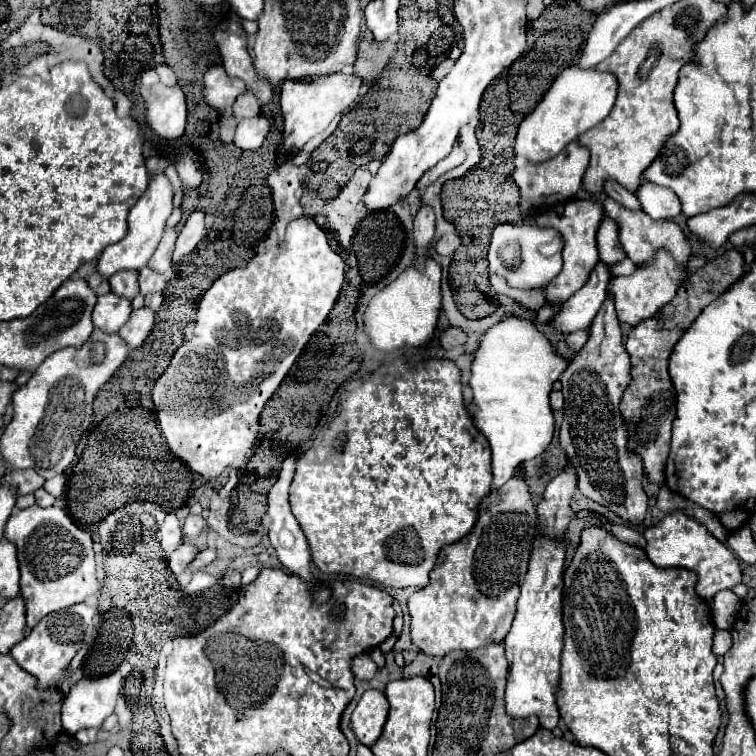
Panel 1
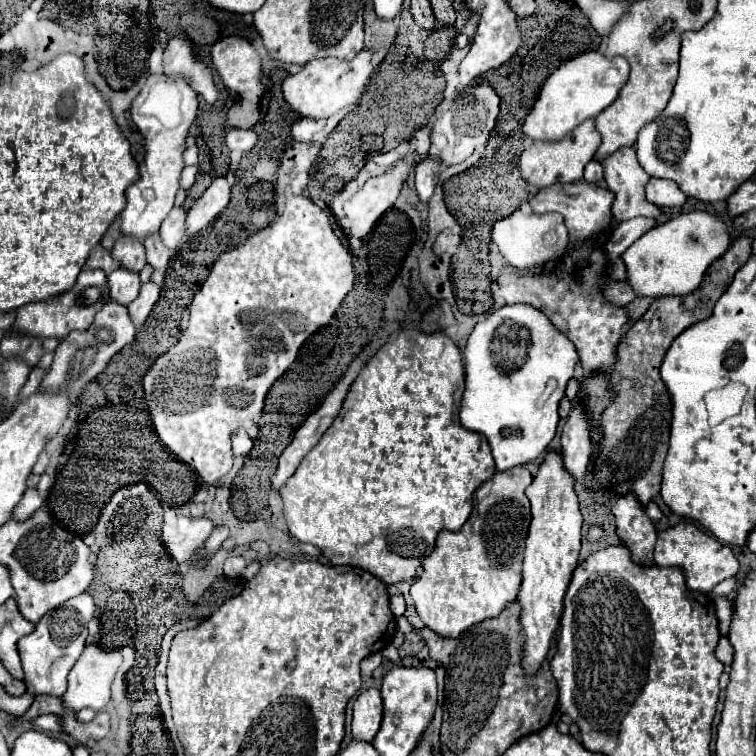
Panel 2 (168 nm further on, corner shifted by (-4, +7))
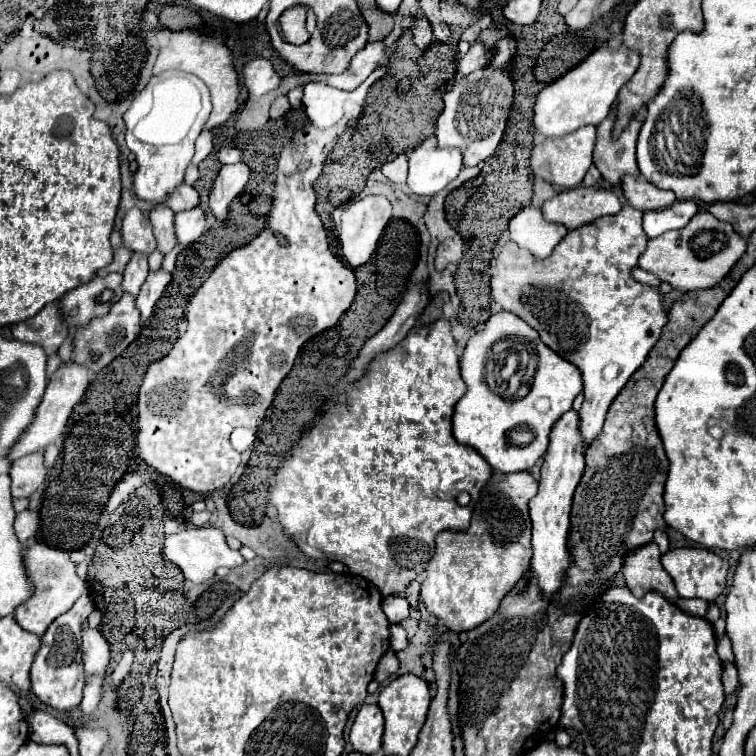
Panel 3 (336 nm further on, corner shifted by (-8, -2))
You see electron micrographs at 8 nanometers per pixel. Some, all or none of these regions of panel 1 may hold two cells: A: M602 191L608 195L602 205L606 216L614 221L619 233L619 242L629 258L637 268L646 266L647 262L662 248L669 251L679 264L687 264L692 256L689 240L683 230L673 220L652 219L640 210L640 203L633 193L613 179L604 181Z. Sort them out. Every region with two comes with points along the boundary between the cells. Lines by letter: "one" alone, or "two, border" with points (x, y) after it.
A: two, border (608, 198), (611, 197), (624, 206), (639, 210)

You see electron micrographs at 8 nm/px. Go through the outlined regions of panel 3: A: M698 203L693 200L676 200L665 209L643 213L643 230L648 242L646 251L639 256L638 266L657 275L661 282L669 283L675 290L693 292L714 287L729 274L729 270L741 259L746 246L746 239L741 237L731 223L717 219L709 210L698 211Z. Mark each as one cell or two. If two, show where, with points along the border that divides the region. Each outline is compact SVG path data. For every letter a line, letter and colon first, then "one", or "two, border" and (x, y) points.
A: two, border (698, 212), (680, 228), (671, 229), (648, 238)

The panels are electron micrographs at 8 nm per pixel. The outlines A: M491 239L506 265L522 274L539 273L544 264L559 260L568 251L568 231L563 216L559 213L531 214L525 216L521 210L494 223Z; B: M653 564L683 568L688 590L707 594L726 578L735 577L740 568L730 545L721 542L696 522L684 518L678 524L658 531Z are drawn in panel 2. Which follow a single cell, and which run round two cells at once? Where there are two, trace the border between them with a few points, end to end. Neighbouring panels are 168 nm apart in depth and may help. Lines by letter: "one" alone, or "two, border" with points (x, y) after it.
A: one
B: one

